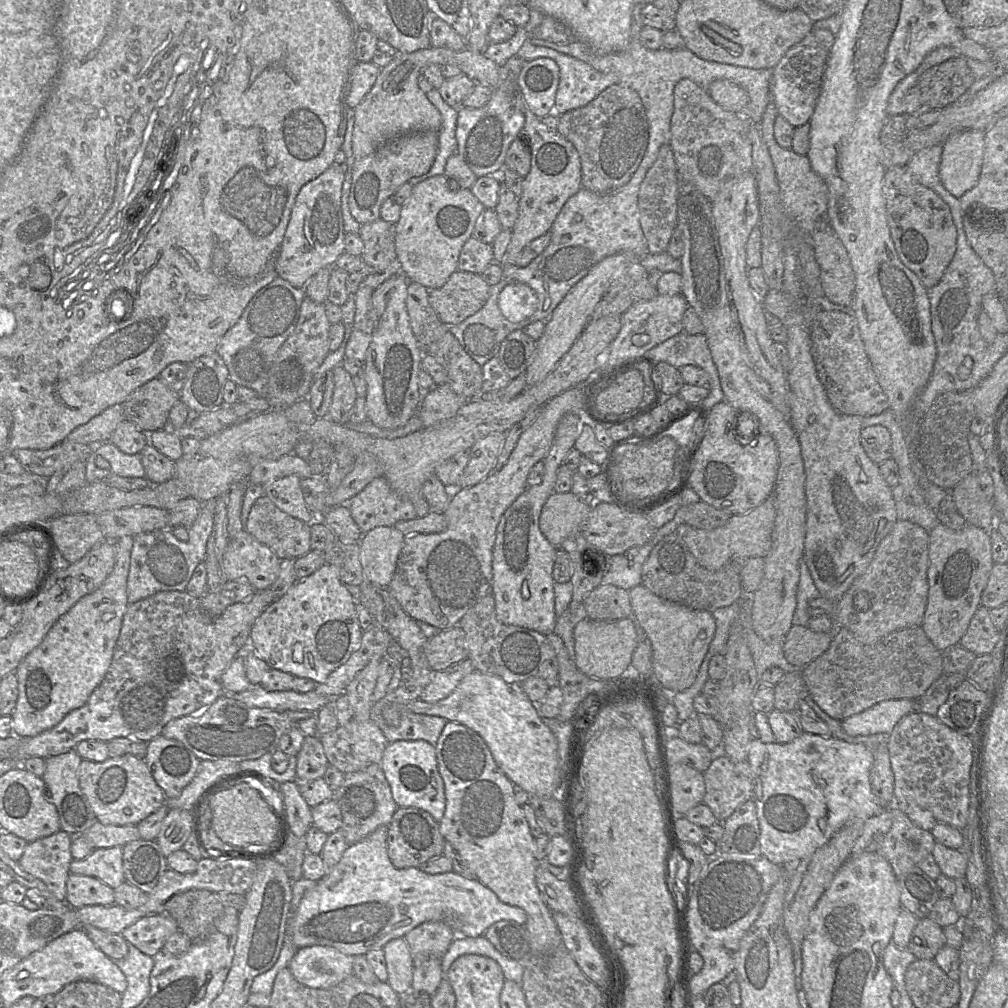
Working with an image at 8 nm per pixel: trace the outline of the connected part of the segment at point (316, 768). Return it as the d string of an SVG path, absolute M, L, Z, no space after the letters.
M305 736L302 747L296 755L297 781L313 781L322 778L328 761L318 736Z

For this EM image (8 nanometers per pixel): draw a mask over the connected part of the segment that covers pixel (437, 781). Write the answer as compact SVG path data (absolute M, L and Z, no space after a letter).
M424 740L388 743L381 767L398 807L415 807L431 814L437 822L441 821L446 808L445 787L438 770L434 746Z

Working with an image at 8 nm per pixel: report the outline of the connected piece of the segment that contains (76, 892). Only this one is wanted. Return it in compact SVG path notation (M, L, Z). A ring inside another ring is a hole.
M70 873L66 882L65 902L72 908L114 904L114 889L91 876Z

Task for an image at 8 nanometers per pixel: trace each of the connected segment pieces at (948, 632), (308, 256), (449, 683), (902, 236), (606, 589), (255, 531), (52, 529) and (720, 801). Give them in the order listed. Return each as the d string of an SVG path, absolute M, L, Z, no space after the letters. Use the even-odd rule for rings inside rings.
M938 523L929 532L928 595L921 627L939 651L958 644L966 632L993 564L988 531L968 523L958 530Z
M331 165L317 178L303 185L297 194L276 260L278 276L289 282L295 288L304 289L312 276L321 268L333 267L337 258L344 253L344 239L346 233L341 209L342 184L344 178L345 171L339 165Z
M466 658L446 670L434 672L419 699L426 703L435 703L448 697L462 679L474 670L472 661Z
M906 166L887 168L882 182L888 224L901 262L929 289L942 278L957 245L957 229L949 206L930 188L920 184Z
M612 584L595 587L582 605L591 620L615 621L632 616L629 591Z
M265 494L252 506L244 530L269 547L280 560L297 559L311 551L311 524L281 511Z
M88 513L58 514L44 521L54 551L57 549L70 564L77 562L93 547L105 540L96 515Z
M723 752L716 753L703 775L706 792L702 803L711 809L717 822L726 820L738 806L753 797L753 775L747 760L735 763Z

